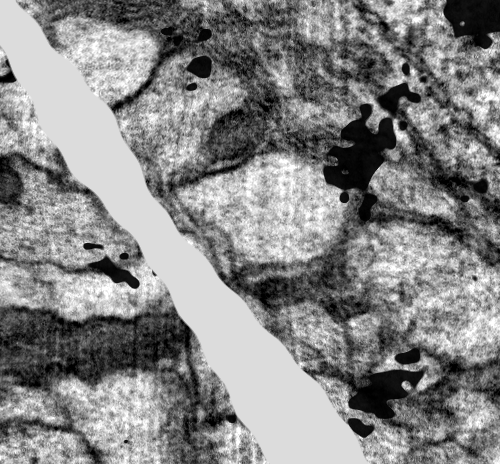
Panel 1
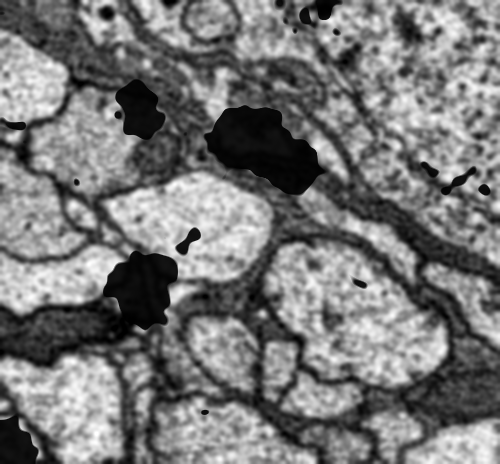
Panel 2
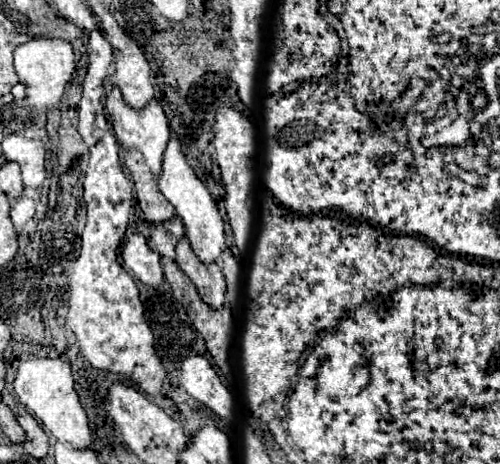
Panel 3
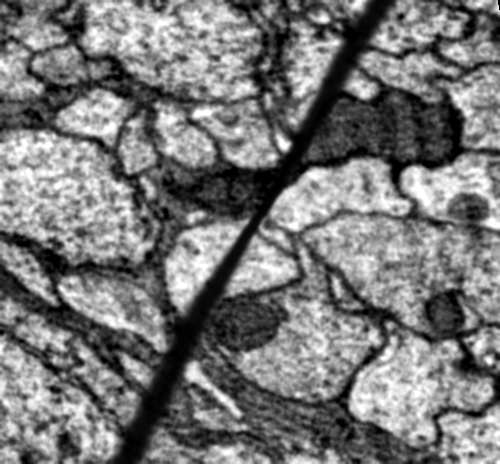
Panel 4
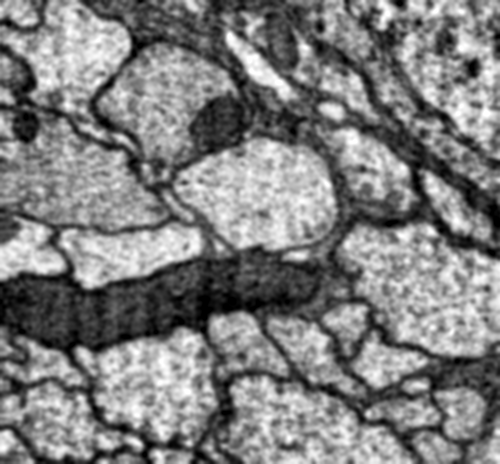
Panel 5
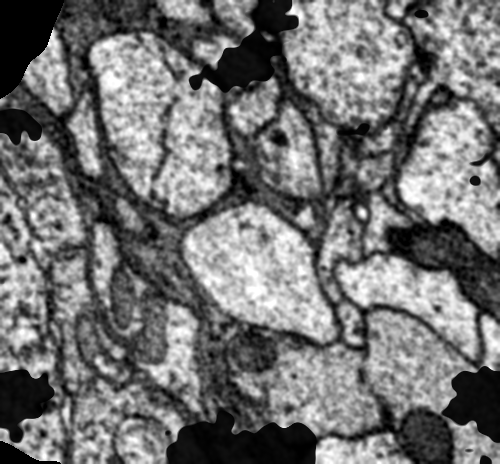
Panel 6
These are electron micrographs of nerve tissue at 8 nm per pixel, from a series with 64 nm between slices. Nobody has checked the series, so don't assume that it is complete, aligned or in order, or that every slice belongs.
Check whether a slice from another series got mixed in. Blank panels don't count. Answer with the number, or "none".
3

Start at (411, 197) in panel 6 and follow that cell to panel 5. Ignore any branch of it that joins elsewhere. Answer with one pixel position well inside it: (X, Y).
(161, 385)

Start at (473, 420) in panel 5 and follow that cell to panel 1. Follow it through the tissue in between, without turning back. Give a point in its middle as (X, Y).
(473, 411)

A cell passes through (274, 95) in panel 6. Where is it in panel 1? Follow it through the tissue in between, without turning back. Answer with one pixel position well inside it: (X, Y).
(366, 331)

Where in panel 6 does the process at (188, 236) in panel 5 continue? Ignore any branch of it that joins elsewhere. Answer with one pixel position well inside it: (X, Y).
(383, 278)

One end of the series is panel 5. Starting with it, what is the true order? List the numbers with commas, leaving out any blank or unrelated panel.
5, 4, 1, 2, 6

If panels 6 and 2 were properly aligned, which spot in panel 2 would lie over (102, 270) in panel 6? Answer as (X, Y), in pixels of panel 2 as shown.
(328, 155)

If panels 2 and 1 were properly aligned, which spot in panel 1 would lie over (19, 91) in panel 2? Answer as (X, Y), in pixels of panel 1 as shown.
(93, 76)

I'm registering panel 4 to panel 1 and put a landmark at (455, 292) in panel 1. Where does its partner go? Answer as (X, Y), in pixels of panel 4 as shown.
(62, 195)

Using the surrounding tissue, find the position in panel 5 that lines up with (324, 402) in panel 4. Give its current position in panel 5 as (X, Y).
(149, 48)

